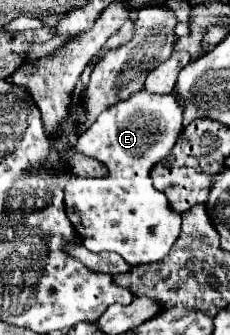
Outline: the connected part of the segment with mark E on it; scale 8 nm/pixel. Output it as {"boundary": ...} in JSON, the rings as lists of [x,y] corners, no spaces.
{"boundary":[[[140,89],[130,99],[98,115],[94,125],[76,139],[76,153],[92,157],[108,169],[106,177],[88,177],[68,171],[64,189],[66,215],[88,251],[114,251],[122,255],[130,267],[156,263],[168,255],[180,233],[180,215],[172,213],[168,199],[154,189],[150,169],[170,153],[182,129],[182,109],[176,103],[174,91],[156,95]]]}

